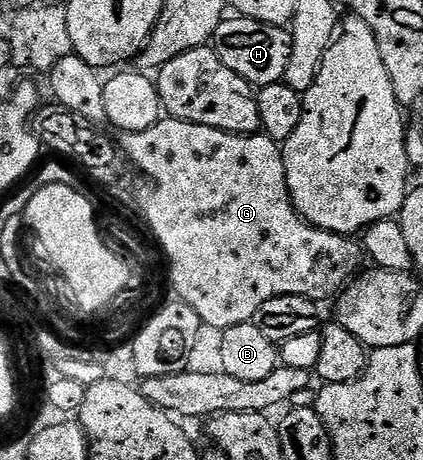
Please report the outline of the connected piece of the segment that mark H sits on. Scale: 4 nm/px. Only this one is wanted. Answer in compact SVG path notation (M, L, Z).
M242 17L224 18L222 25L215 31L213 46L219 59L233 69L241 78L256 88L280 82L289 69L291 57L291 32L287 27L274 27L261 21Z

